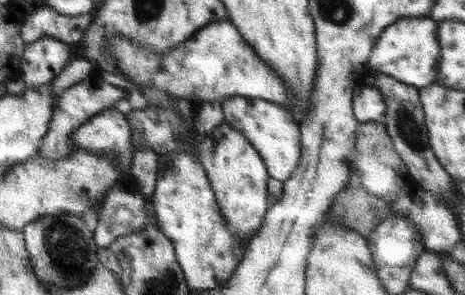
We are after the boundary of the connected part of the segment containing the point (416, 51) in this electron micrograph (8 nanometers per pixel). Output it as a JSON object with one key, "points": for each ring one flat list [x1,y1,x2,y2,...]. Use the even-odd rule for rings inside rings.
{"points":[[425,16,405,17,395,21,381,32,367,66,418,89,431,85,437,79,441,64,437,27,438,21]]}

